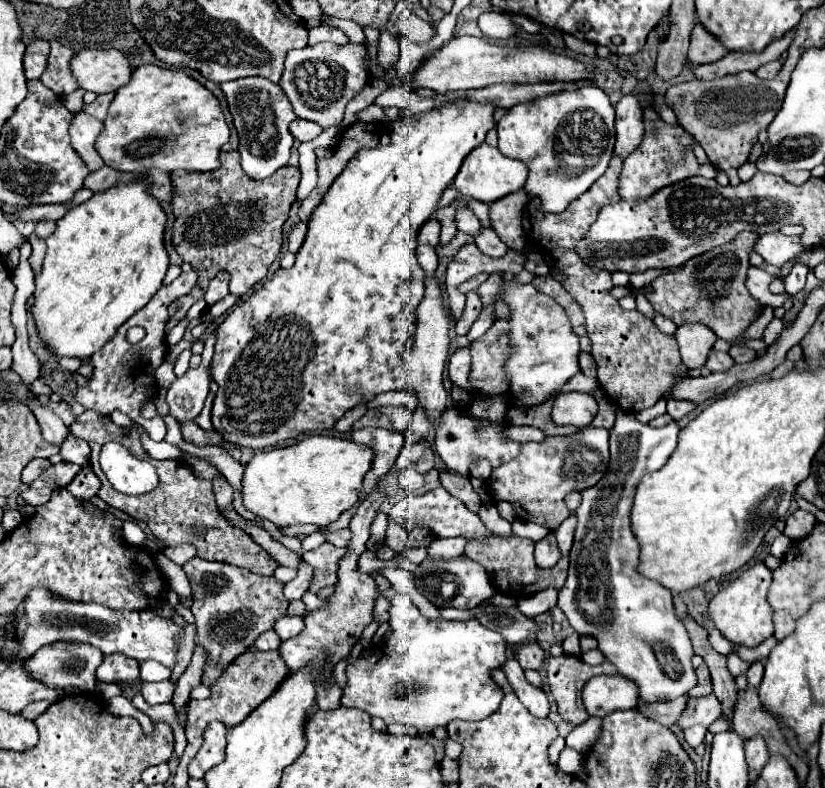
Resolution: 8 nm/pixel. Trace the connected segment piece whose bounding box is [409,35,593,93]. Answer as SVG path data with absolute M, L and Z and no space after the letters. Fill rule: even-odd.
M459 35L453 37L449 43L445 43L439 51L435 51L429 59L423 61L421 67L417 67L411 73L411 85L415 89L425 87L435 93L447 93L447 91L459 91L459 89L481 89L495 83L539 83L539 81L577 81L577 79L591 79L593 69L585 63L573 61L565 55L551 53L541 47L525 47L525 49L501 49L497 45L491 45L487 39L471 37L471 35Z

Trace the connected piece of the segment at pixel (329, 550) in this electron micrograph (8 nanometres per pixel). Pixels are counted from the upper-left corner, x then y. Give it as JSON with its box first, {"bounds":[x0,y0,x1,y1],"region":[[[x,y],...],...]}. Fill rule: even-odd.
{"bounds":[303,542,346,593],"region":[[[325,542],[321,544],[321,547],[307,551],[303,555],[303,559],[315,569],[309,591],[317,593],[321,587],[333,586],[333,583],[337,582],[336,571],[345,551],[346,548],[333,547],[330,543]]]}

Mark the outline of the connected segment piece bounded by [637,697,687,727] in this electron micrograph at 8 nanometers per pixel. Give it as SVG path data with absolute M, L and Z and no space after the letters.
M681 697L681 699L675 699L675 701L667 701L667 703L641 703L637 705L639 713L661 723L661 725L675 725L675 717L679 717L679 713L685 709L687 705L687 697Z

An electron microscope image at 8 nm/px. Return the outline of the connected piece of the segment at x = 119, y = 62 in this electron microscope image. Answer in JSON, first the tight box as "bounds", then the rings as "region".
{"bounds":[69,49,131,95],"region":[[[117,49],[79,51],[69,65],[79,89],[97,95],[117,91],[131,79],[131,65]]]}

